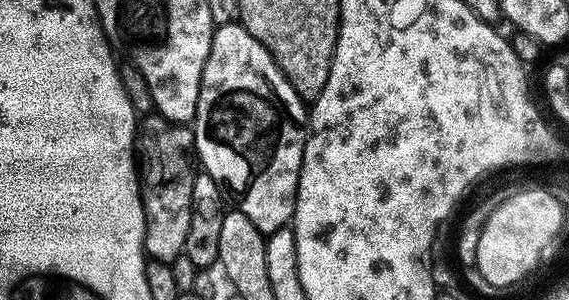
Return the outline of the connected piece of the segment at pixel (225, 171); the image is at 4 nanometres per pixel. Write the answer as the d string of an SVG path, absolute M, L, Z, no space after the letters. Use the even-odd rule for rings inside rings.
M220 23L215 29L215 47L211 49L211 56L203 71L203 85L199 91L199 105L195 111L193 131L195 133L194 155L197 157L202 171L208 172L230 195L231 192L235 195L235 200L239 203L236 204L238 211L243 212L245 218L249 218L249 222L253 222L253 226L257 226L257 230L270 234L279 228L288 227L292 223L295 215L295 199L299 189L299 171L303 165L303 155L309 135L309 108L297 94L294 86L285 78L285 74L279 69L277 62L269 54L269 50L265 50L265 46L257 38L253 38L253 34L249 34L249 30L245 30L242 23Z

